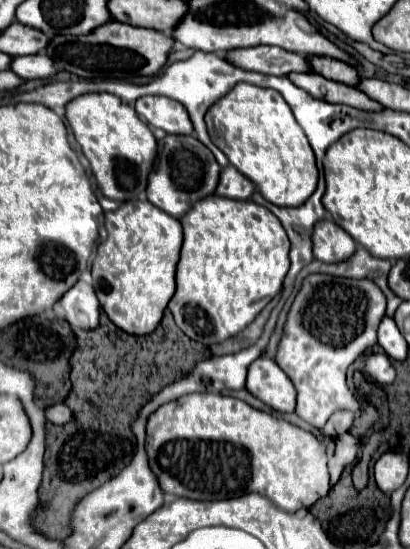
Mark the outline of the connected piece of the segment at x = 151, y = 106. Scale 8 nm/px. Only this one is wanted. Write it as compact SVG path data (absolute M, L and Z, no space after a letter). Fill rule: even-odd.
M140 97L136 101L136 111L142 119L146 119L152 127L164 129L166 133L176 135L192 135L194 125L186 107L168 97Z

